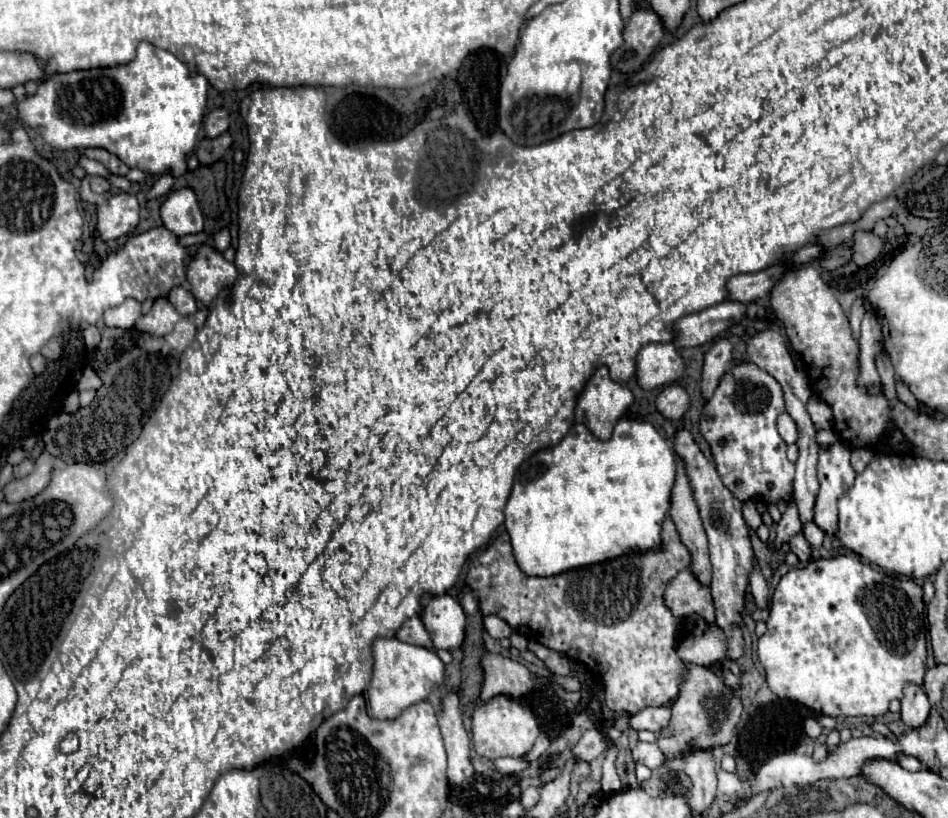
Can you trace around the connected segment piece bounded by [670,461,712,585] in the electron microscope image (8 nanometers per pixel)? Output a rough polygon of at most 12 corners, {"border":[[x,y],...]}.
{"border":[[678,463],[670,517],[692,553],[692,571],[710,583],[708,539]]}

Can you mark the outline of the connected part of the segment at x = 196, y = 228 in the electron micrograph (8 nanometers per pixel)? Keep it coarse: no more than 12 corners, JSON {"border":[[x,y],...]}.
{"border":[[192,189],[174,191],[160,209],[178,237],[204,229]]}

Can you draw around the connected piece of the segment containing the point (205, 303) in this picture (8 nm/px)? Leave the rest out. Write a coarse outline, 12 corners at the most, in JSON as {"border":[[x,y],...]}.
{"border":[[202,245],[188,265],[192,295],[210,307],[236,281],[234,263]]}

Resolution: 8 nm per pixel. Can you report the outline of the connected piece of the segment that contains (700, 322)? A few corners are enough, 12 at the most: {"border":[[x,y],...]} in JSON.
{"border":[[724,301],[676,323],[676,349],[712,341],[744,317]]}

